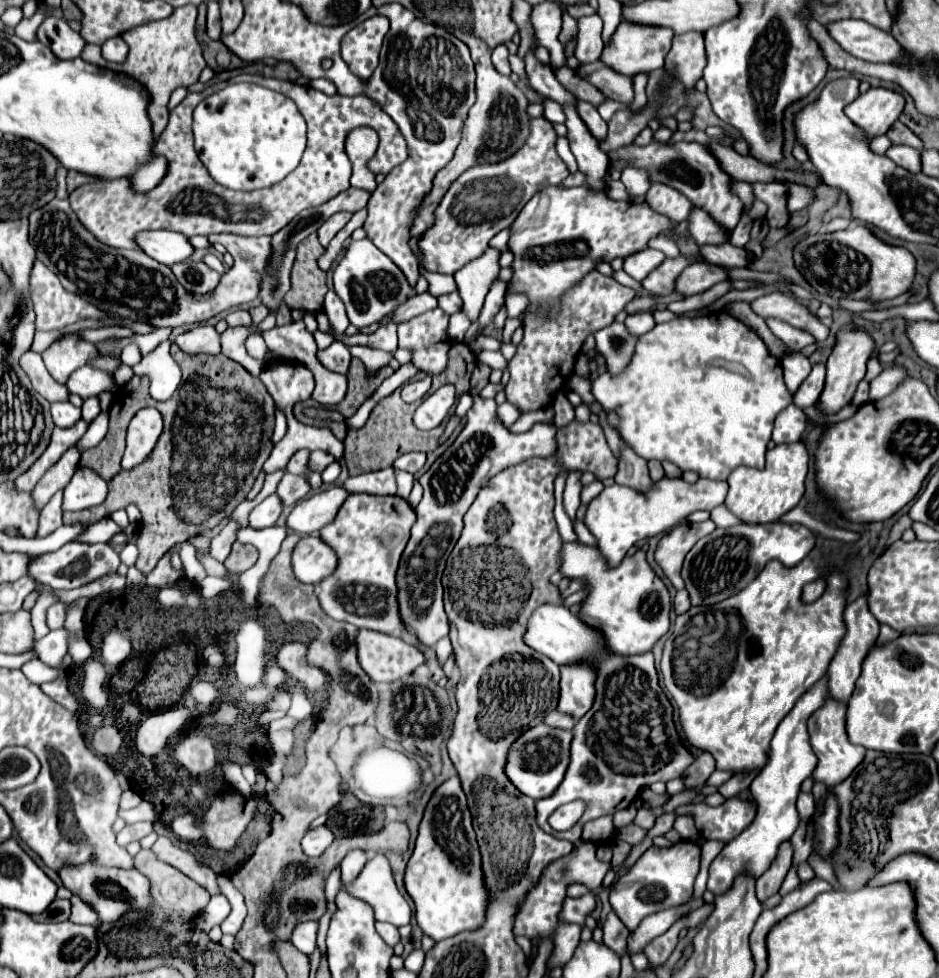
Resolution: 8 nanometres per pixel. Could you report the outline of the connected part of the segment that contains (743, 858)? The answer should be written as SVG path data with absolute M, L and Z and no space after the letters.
M828 676L818 680L802 698L796 700L792 710L782 718L778 724L772 740L770 740L770 752L768 752L768 764L762 768L762 772L752 780L750 792L758 804L758 812L754 822L736 838L730 840L722 852L714 858L710 864L710 878L708 878L708 890L712 890L716 896L724 894L734 882L734 878L740 872L752 872L754 878L758 878L776 858L776 850L780 842L790 840L794 830L798 828L798 812L796 812L796 798L800 794L800 784L812 776L818 760L816 754L808 742L808 718L820 710L828 696Z

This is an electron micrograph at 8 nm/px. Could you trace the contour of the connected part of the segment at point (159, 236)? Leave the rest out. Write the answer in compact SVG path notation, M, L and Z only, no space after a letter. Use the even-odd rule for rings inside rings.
M142 230L134 242L144 254L166 266L184 262L194 250L184 234L172 230Z

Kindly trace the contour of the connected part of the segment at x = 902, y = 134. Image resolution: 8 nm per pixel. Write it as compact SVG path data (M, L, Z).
M896 122L896 124L886 132L886 136L892 140L892 144L906 144L906 146L912 146L912 148L922 150L920 138L918 138L912 130L908 130L902 122Z

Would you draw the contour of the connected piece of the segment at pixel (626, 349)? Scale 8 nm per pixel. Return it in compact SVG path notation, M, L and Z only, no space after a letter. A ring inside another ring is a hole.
M612 322L608 328L596 332L596 350L602 352L608 370L614 374L618 370L624 370L636 342L638 338L632 338L632 334L628 334L628 330L624 330L624 326L618 322Z

